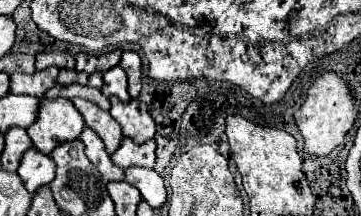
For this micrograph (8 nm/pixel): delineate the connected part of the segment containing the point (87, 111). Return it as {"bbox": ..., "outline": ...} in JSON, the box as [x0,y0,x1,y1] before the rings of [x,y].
{"bbox":[73,99,123,153],"outline":[[[75,99],[73,105],[83,115],[85,125],[91,127],[103,139],[103,143],[107,147],[107,153],[113,153],[121,145],[123,133],[119,129],[119,123],[109,115],[109,111],[103,111],[95,103],[85,101],[85,99]]]}

